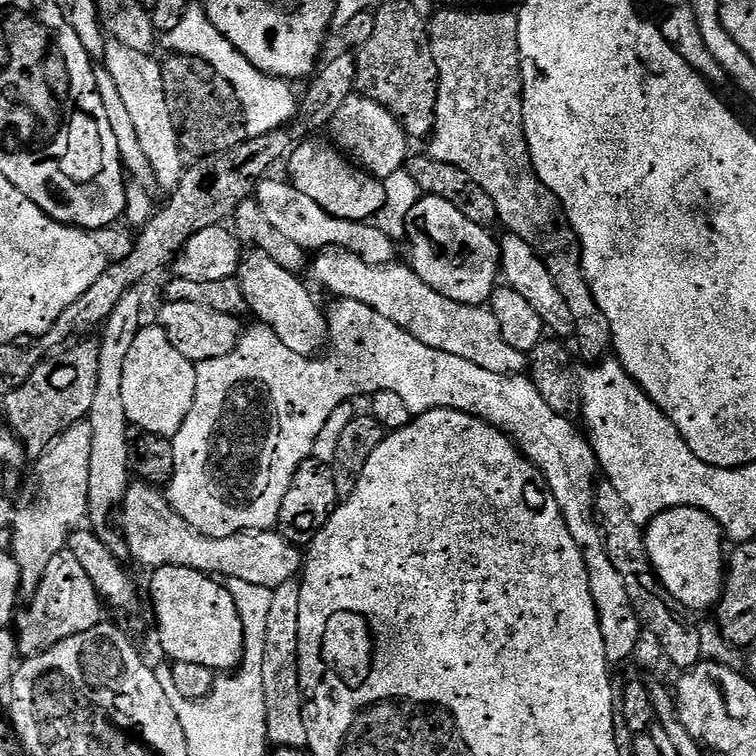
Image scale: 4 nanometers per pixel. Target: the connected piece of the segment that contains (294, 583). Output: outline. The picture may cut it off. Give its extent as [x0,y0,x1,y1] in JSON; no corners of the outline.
[262,579,308,749]

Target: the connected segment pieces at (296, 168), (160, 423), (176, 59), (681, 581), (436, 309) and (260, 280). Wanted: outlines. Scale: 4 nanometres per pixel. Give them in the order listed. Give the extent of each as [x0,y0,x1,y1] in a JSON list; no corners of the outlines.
[[287,138,386,221],[122,326,196,437],[161,54,245,158],[644,508,725,609],[312,248,528,376],[238,250,330,357]]

